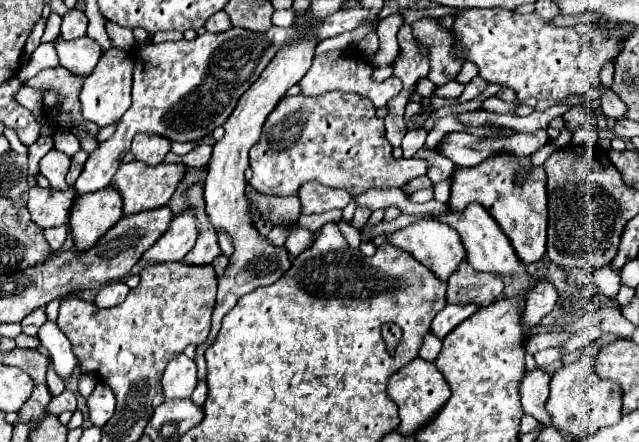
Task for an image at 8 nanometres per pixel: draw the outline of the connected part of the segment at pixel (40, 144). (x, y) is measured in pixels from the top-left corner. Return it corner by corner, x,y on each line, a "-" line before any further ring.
40,136
34,144
28,147
28,186
30,188
38,186
36,174
40,174
39,161
53,147
54,142
51,136

